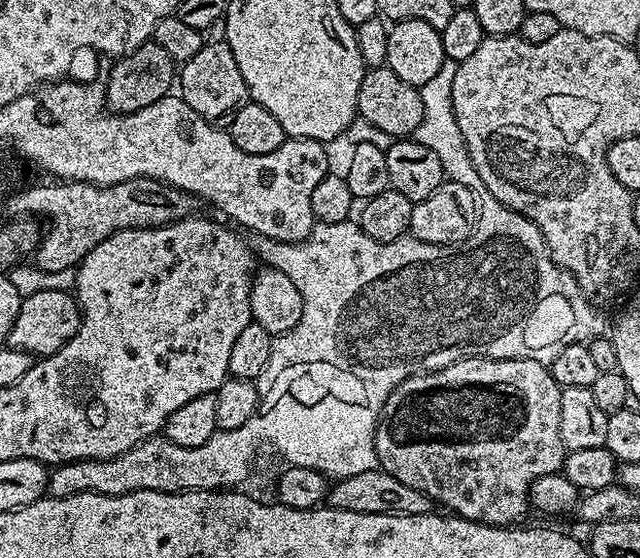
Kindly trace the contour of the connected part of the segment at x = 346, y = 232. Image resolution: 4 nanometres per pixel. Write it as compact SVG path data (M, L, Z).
M444 59L441 70L437 70L436 76L429 78L429 82L425 82L425 86L418 88L421 94L421 106L425 106L425 114L421 118L421 126L417 126L413 138L417 142L421 142L421 146L429 146L429 150L433 150L433 154L437 154L437 158L441 158L441 166L446 179L461 182L477 194L477 223L475 229L469 234L469 238L458 246L430 244L414 238L404 238L382 244L373 238L369 238L369 234L365 234L360 230L358 223L352 222L350 219L341 222L329 222L328 224L316 223L305 239L293 244L284 244L281 240L271 240L265 236L252 235L249 240L252 253L264 265L289 274L289 282L293 282L293 286L297 286L297 290L301 290L301 302L303 303L301 320L297 322L297 326L293 326L293 330L272 339L266 371L266 375L271 376L271 385L265 388L262 393L259 409L255 411L255 416L249 418L249 422L245 422L245 426L241 426L237 430L229 430L228 432L216 430L213 438L209 438L209 442L205 442L205 446L186 448L185 446L177 446L173 441L166 438L152 438L143 440L137 446L125 450L125 454L114 456L108 460L74 460L68 464L52 467L47 481L47 492L52 497L69 498L82 492L120 496L137 490L157 490L158 492L227 490L232 486L242 485L239 483L246 478L247 471L250 470L251 463L255 460L255 444L268 444L277 455L284 456L287 459L288 465L296 464L297 466L305 466L309 470L317 470L324 478L340 480L341 478L349 478L353 474L365 474L365 470L373 470L379 467L379 459L375 449L375 426L379 423L379 418L383 414L385 402L389 398L389 394L393 394L396 386L408 380L410 376L420 376L422 372L436 372L453 362L465 359L466 356L488 356L494 360L532 360L549 366L553 362L553 358L557 358L557 354L561 354L561 350L565 350L565 346L581 344L594 337L604 335L603 316L595 309L598 307L583 293L581 286L577 286L573 274L569 274L552 260L550 252L547 251L545 238L537 225L529 218L525 218L511 208L507 208L501 202L497 202L497 198L493 198L493 194L489 194L485 182L481 182L481 174L477 174L477 170L473 166L473 158L469 158L465 138L461 138L461 126L457 126L457 114L453 114L453 74L457 74L458 69L459 66L456 61Z

